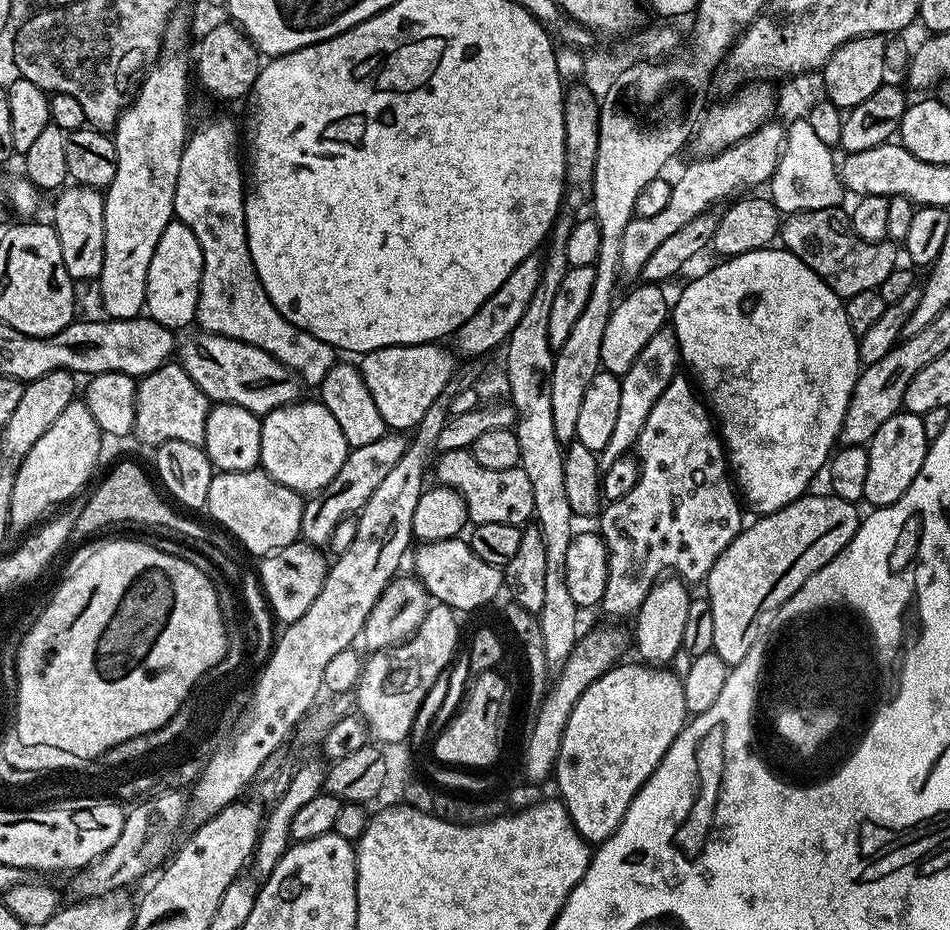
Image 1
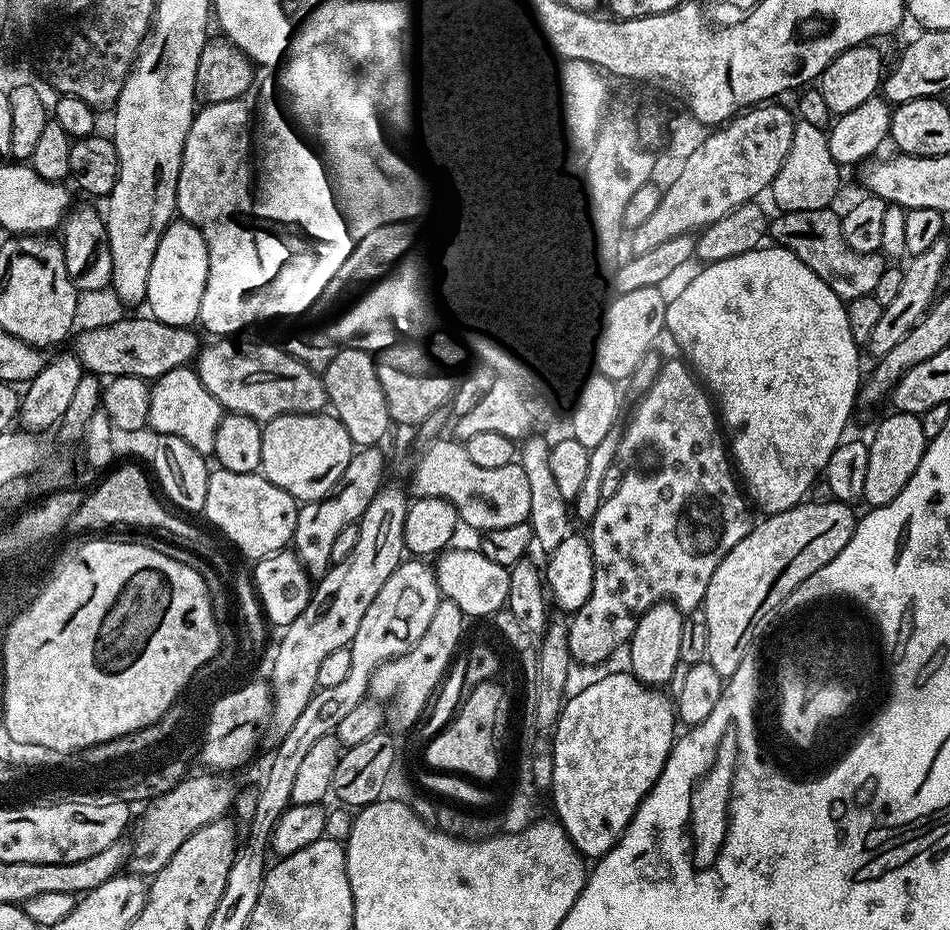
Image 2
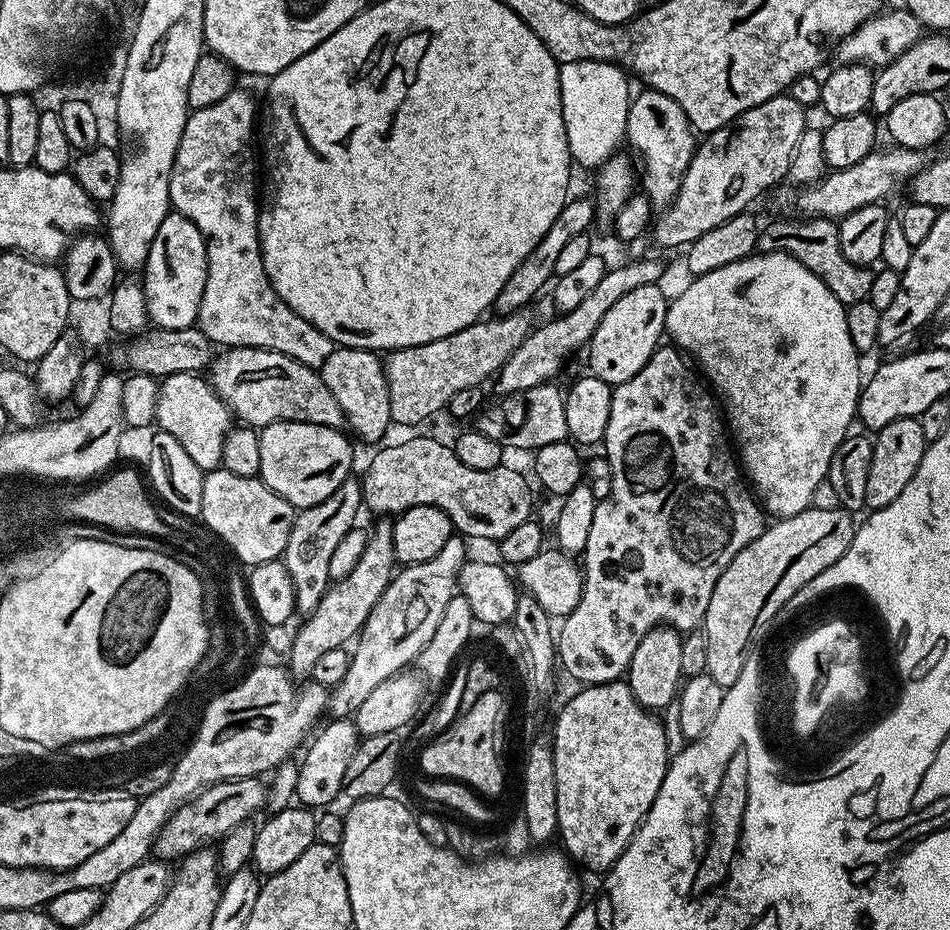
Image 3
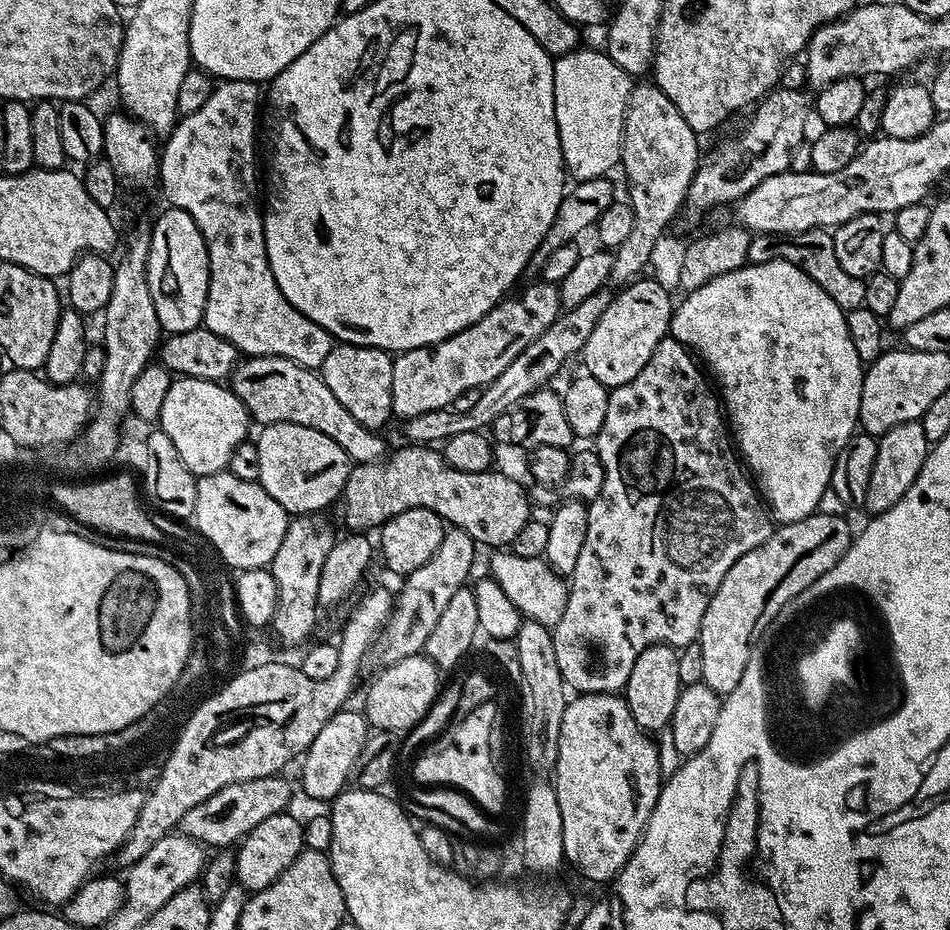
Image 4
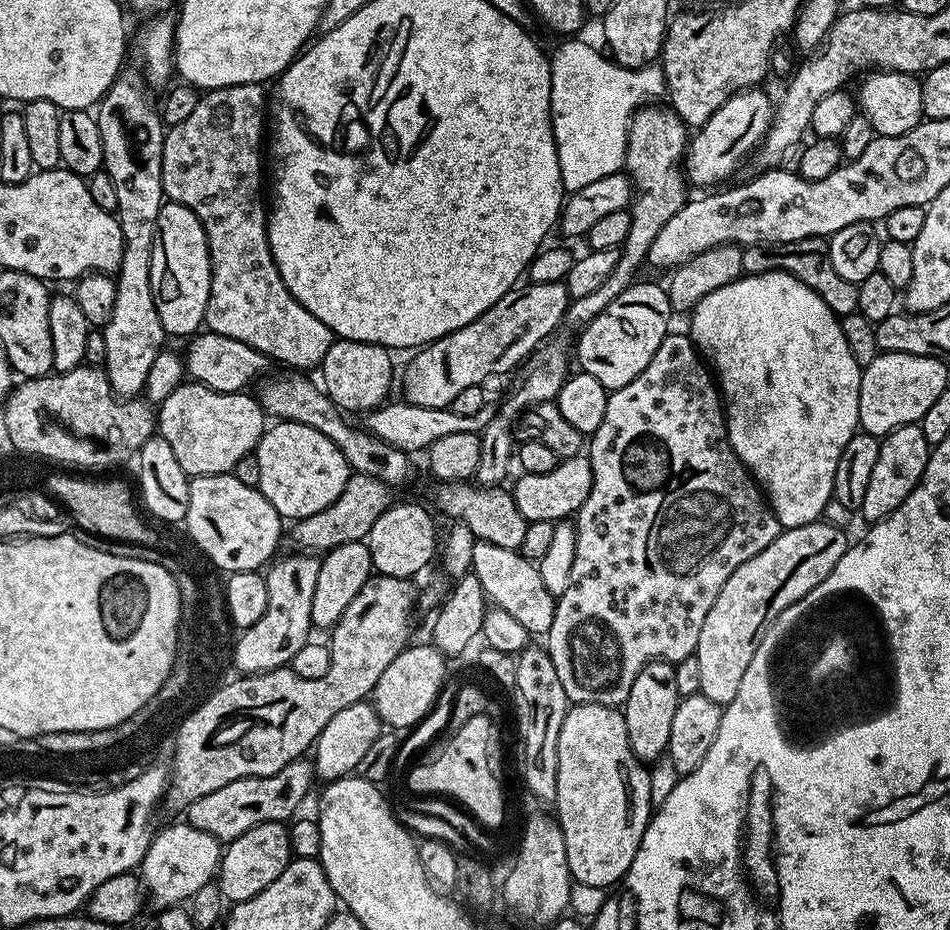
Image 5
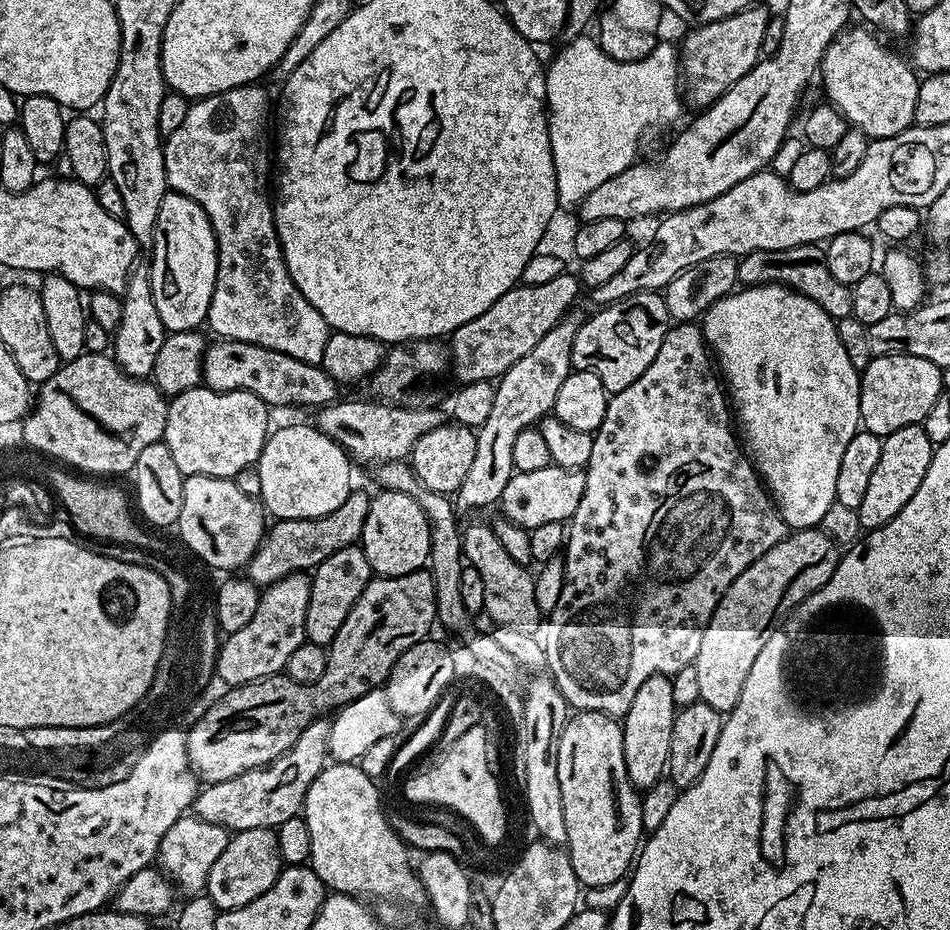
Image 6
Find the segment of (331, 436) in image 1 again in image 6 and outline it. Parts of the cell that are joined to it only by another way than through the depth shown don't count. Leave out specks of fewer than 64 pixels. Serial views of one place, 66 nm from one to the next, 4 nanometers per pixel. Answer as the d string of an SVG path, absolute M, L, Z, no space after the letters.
M288 424L285 428L280 428L271 433L268 441L264 443L264 449L258 461L260 477L262 478L262 490L260 491L259 499L262 501L262 507L269 517L276 520L297 520L298 518L322 518L326 514L330 514L330 510L338 510L338 506L342 506L342 502L346 502L346 498L354 491L352 484L352 468L354 469L353 461L350 459L347 452L343 448L339 448L329 436L322 434L320 429L308 424Z

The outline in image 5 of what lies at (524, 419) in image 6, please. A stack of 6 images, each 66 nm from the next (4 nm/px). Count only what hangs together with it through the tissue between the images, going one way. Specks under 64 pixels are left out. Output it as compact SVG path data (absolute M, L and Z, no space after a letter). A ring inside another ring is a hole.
M651 104L637 109L637 112L632 116L632 120L628 126L627 154L625 156L624 168L629 174L634 193L633 201L630 205L630 211L632 213L630 232L624 239L623 244L621 244L618 263L614 266L614 270L610 272L609 278L606 278L606 281L602 282L601 286L598 286L597 291L586 294L585 297L572 300L569 303L567 312L564 315L563 331L573 332L573 334L579 333L585 325L589 324L594 317L597 317L610 302L618 298L618 295L624 293L632 283L635 283L637 279L636 274L640 266L645 265L649 254L649 246L653 244L654 238L656 238L659 231L666 226L670 218L687 203L688 194L686 194L686 190L688 190L688 183L680 165L687 151L688 128L671 107L662 105L663 104ZM562 332L557 333L552 339L549 339L536 353L533 360L529 363L529 370L526 378L514 394L508 395L504 402L493 413L490 422L484 427L480 434L482 442L481 457L479 458L478 470L475 474L475 481L483 487L495 487L504 482L504 478L510 466L510 456L514 450L514 423L519 419L521 413L533 404L540 404L543 401L555 401L561 386L567 380L570 369L568 369L568 356L566 350L570 348L567 338Z

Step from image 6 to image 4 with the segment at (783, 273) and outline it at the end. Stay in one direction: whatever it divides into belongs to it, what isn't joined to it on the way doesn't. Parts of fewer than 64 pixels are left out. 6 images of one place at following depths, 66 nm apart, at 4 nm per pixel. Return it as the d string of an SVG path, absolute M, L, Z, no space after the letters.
M811 228L805 232L781 236L774 236L769 232L755 233L750 242L747 258L751 264L772 260L790 262L801 268L810 278L814 278L814 282L818 282L818 286L822 286L822 290L826 290L826 294L830 294L830 298L834 298L834 302L838 302L838 306L845 312L864 307L866 294L864 280L854 274L846 274L846 270L842 270L838 254L834 254L832 232L827 228Z

